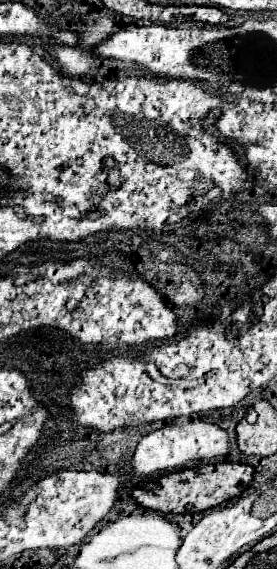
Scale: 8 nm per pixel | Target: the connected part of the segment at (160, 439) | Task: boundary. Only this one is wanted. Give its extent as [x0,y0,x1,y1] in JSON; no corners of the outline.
[132,421,230,477]

